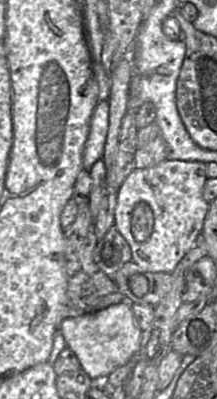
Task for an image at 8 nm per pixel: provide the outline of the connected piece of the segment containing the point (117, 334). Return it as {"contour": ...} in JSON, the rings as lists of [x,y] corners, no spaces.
{"contour":[[[122,301],[92,314],[61,320],[64,340],[77,356],[81,368],[95,381],[103,382],[116,368],[127,365],[141,349],[143,332],[138,327],[130,303]]]}

